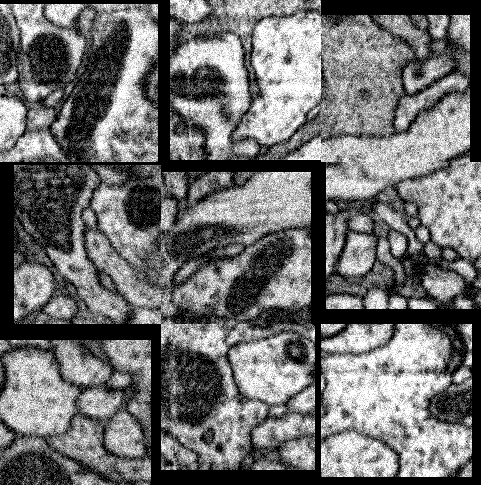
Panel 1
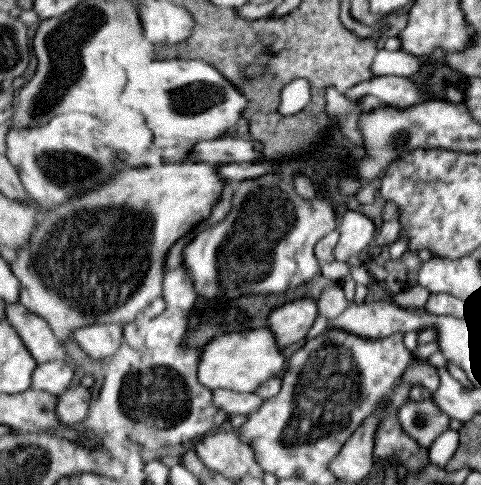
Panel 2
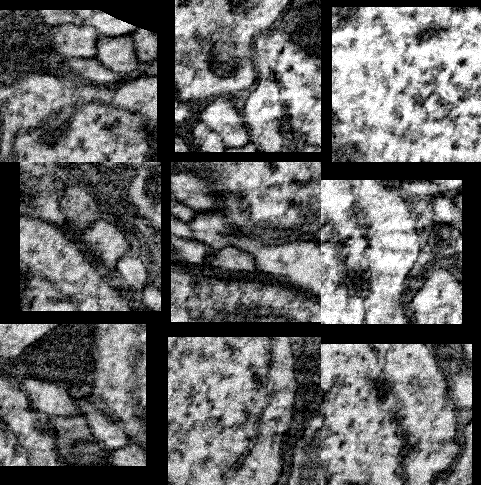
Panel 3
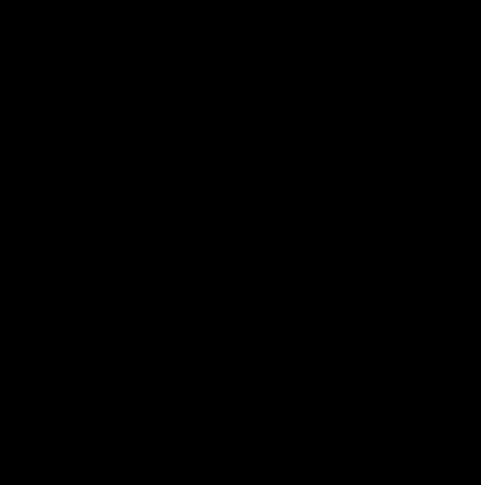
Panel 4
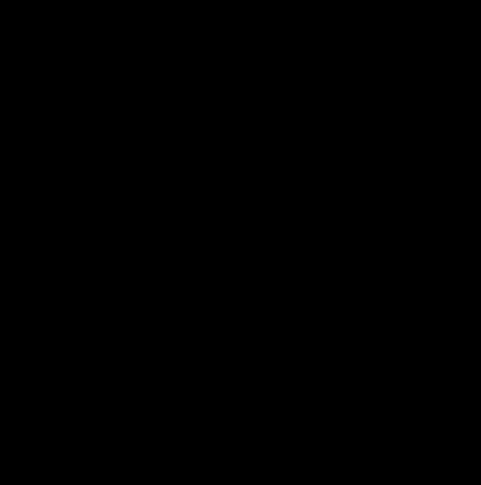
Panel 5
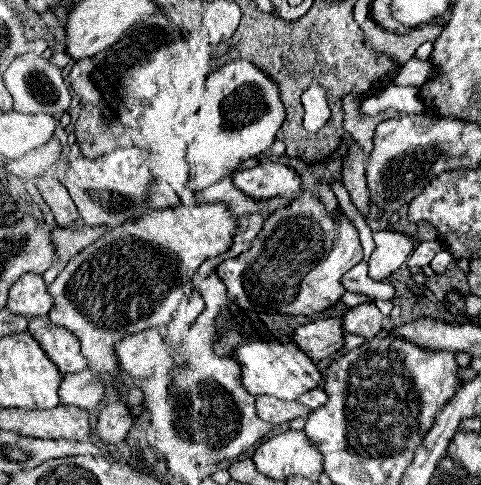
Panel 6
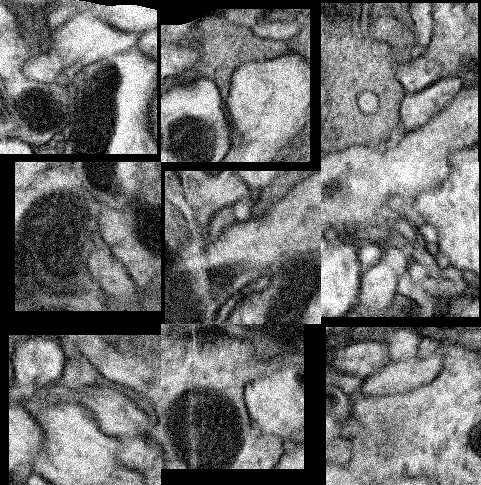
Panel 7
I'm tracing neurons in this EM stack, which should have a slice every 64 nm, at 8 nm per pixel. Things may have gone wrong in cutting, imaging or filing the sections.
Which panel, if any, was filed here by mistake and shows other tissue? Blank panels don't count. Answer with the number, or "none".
3

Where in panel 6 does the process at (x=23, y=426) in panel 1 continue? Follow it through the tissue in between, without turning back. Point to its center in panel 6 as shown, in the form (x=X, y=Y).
(x=28, y=380)

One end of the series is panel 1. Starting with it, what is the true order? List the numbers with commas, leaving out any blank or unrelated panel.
1, 7, 2, 6

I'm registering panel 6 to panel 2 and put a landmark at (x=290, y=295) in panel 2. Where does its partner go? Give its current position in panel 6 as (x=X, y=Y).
(x=317, y=320)

